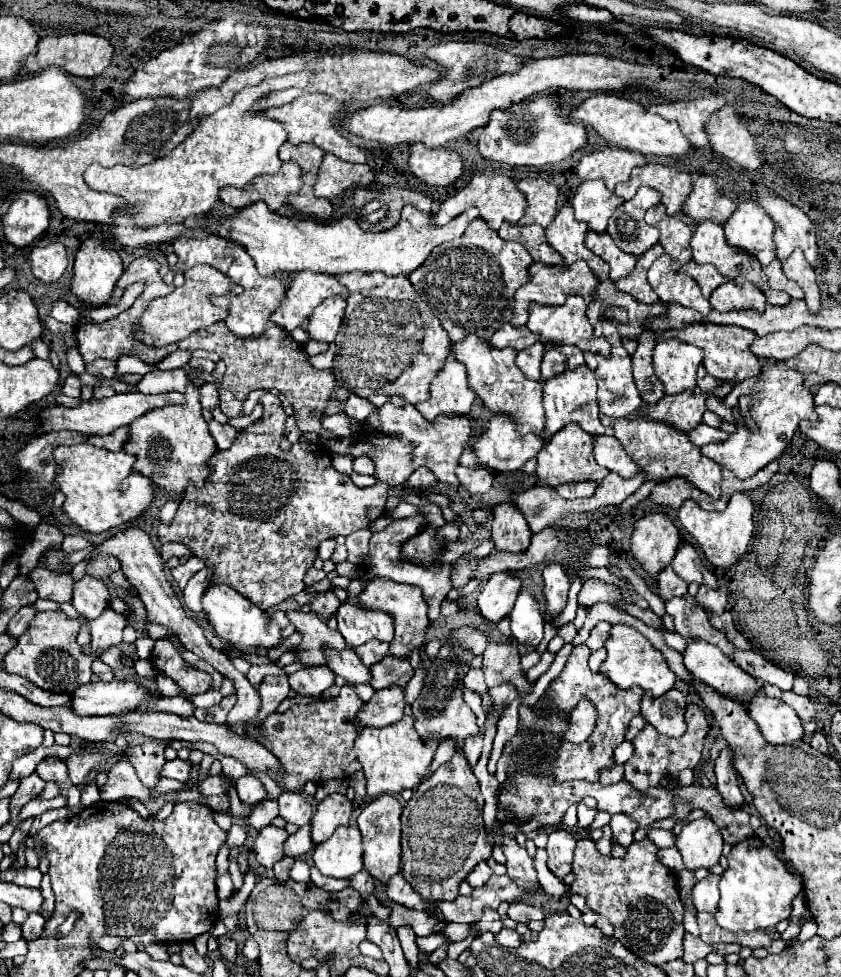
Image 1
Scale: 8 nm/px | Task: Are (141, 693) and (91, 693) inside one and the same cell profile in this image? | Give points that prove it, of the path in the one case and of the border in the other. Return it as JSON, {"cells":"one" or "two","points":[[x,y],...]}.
{"cells":"one","points":[[116,695]]}

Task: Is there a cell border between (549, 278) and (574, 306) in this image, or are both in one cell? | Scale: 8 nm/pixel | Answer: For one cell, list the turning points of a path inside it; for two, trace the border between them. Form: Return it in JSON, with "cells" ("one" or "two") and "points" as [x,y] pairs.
{"cells":"two","points":[[526,325],[529,318],[529,305],[532,302],[548,306],[559,306],[564,304],[567,297],[577,294],[584,298],[588,306]]}

